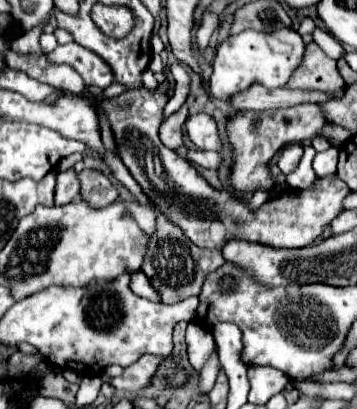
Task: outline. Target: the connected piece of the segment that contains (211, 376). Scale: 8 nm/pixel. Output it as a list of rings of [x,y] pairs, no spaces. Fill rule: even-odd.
[[[218,349],[212,351],[210,359],[206,361],[204,369],[200,371],[200,385],[198,385],[198,393],[208,393],[214,387],[214,381],[218,377],[220,371],[220,363],[218,363]]]

